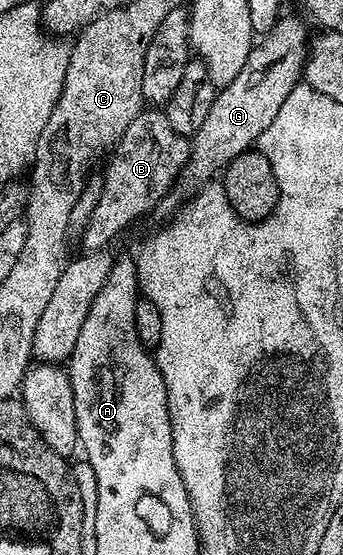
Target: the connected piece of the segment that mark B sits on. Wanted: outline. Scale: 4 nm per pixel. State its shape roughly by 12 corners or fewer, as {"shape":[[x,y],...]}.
{"shape":[[141,110],[111,151],[83,249],[175,187],[189,139]]}

